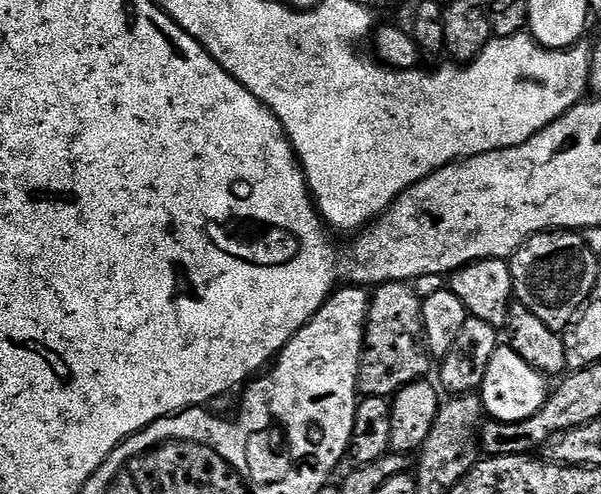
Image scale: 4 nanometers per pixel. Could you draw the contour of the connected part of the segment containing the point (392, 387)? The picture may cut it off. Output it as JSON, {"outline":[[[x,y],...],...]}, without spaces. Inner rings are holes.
{"outline":[[[384,282],[373,287],[370,307],[366,312],[366,330],[362,340],[362,358],[358,362],[358,388],[363,395],[389,399],[409,382],[419,381],[432,363],[422,329],[422,298],[404,282]]]}

